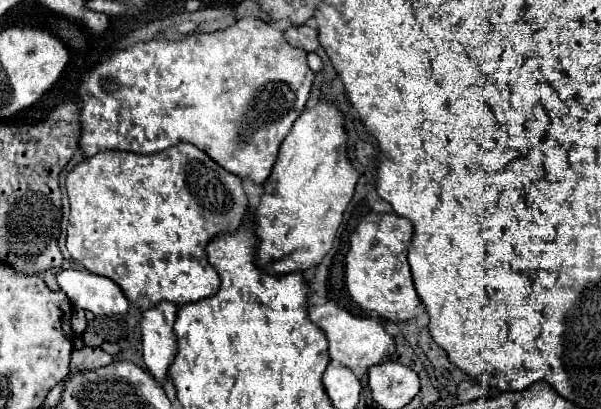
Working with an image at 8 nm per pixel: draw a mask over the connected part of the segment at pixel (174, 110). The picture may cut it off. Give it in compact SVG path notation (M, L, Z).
M243 17L239 19L235 25L223 29L223 31L213 31L213 33L191 33L181 41L139 41L135 47L127 49L127 51L117 51L111 59L99 63L95 69L91 69L89 73L85 73L79 81L77 87L77 97L81 101L81 109L79 109L79 123L81 123L81 137L79 137L79 149L83 151L83 157L93 157L99 151L133 151L133 153L141 153L141 155L149 155L155 151L163 151L171 145L179 145L179 143L191 143L195 147L199 147L201 151L205 151L217 165L221 165L223 169L227 169L229 173L241 177L241 179L251 179L255 183L265 183L267 177L271 175L277 151L283 143L283 139L287 137L287 133L291 131L293 123L297 121L297 117L303 113L305 103L309 99L309 91L311 91L311 83L313 83L313 71L307 67L307 53L301 49L291 47L285 39L283 33L273 29L271 25L267 25L261 19L255 17Z

